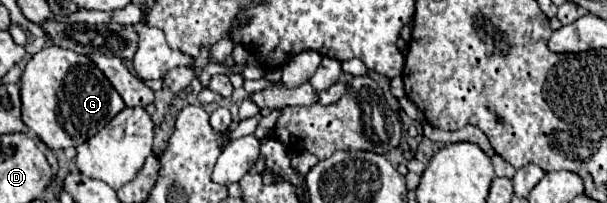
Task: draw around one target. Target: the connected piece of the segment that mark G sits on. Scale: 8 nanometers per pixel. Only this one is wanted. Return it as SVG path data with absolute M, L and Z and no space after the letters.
M56 45L40 49L24 67L20 79L22 121L48 149L78 147L108 125L126 105L106 75L88 55Z

